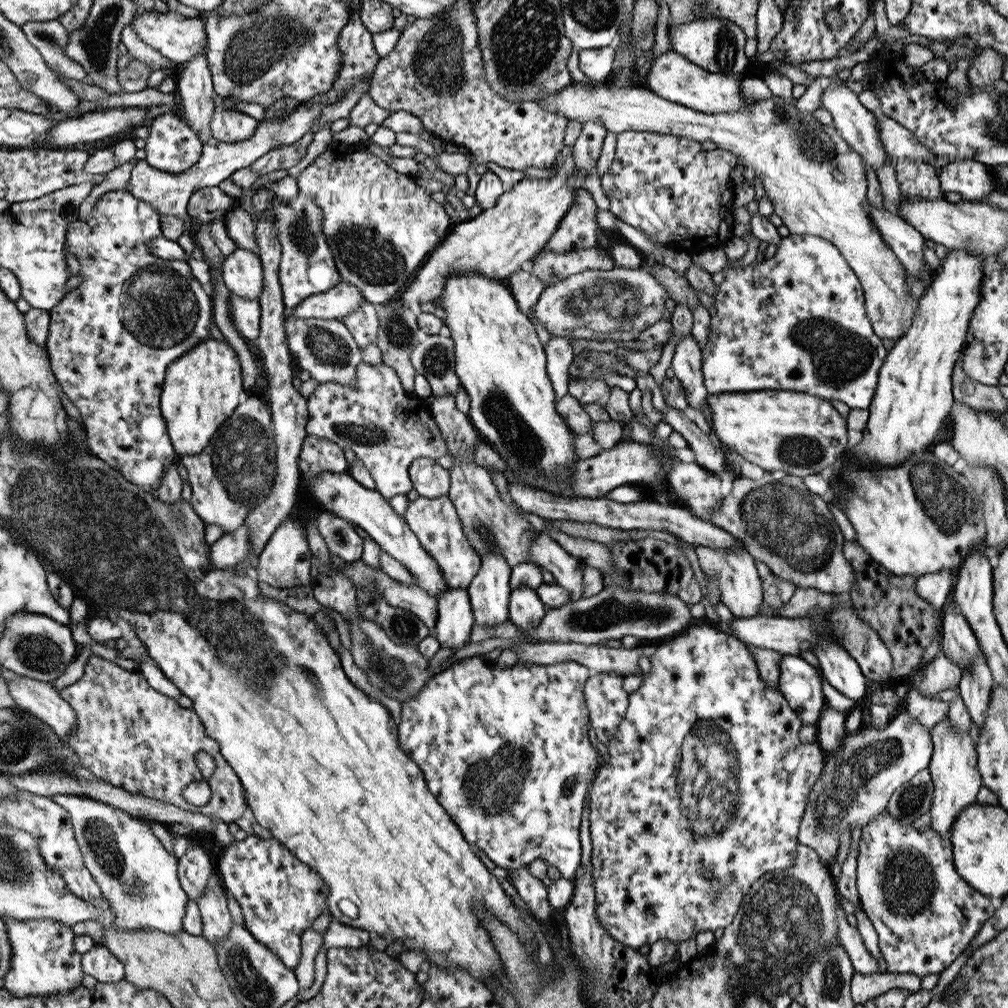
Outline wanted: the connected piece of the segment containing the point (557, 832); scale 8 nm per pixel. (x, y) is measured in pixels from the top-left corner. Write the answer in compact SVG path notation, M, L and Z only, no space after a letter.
M485 656L466 657L451 664L450 667L436 673L420 690L415 698L401 702L402 718L399 724L398 741L400 749L408 753L416 766L422 769L426 785L438 803L446 809L452 821L458 825L468 844L477 846L488 858L508 870L529 865L536 858L543 859L546 864L552 865L560 871L561 876L568 880L575 880L576 870L582 858L580 845L580 824L588 786L592 776L597 774L601 765L600 758L588 737L588 723L590 723L587 707L585 706L584 685L591 676L592 671L583 664L574 661L564 661L546 666L538 666L534 662L526 663L518 660L513 666L501 669L489 662Z

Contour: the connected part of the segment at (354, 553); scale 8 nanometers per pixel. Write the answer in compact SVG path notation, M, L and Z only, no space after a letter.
M325 509L318 514L318 517L315 520L320 536L322 536L326 546L329 548L329 551L334 554L334 556L339 556L346 562L346 564L361 560L364 539L358 535L358 532L356 531L357 526L354 523L340 518L338 515Z

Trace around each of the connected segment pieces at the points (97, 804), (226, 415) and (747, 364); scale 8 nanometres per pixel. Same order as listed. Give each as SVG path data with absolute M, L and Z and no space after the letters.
M56 794L50 796L56 803L63 805L70 813L75 829L75 838L82 849L83 860L102 889L102 896L111 902L111 911L116 915L113 926L139 930L140 927L155 928L167 934L177 934L183 928L183 917L186 916L187 902L190 898L187 892L180 888L179 860L176 860L154 836L150 824L132 818L128 811L116 808L104 801L92 797Z
M211 336L175 361L176 364L172 364L172 368L167 368L168 384L163 384L164 416L168 416L167 432L172 432L172 440L176 440L175 452L180 460L183 456L194 456L203 452L219 428L231 418L240 402L240 394L244 392L244 378L234 348L228 346L226 341L212 339Z
M791 234L786 237L781 237L780 244L777 245L777 251L770 259L762 259L758 263L749 264L747 266L738 266L734 268L734 266L726 265L723 268L724 274L726 277L724 281L719 285L719 291L715 294L715 307L716 314L712 316L710 323L710 331L708 331L708 341L706 341L706 345L702 348L702 372L703 372L703 382L706 390L710 395L718 394L722 392L742 392L742 391L764 391L764 390L790 390L794 392L804 392L805 394L818 396L818 398L822 398L822 400L831 401L831 400L840 400L840 402L844 402L851 409L868 409L870 406L870 402L872 402L872 398L874 398L874 392L876 392L876 386L879 383L879 370L882 364L884 364L884 360L886 360L886 356L888 354L888 349L884 346L883 340L874 333L874 329L872 328L872 323L867 315L867 310L865 307L865 298L862 290L862 285L856 276L856 273L850 269L850 265L848 265L848 261L842 256L842 253L836 249L836 245L832 244L832 241L828 241L824 239L824 237L816 236L816 235L794 235Z

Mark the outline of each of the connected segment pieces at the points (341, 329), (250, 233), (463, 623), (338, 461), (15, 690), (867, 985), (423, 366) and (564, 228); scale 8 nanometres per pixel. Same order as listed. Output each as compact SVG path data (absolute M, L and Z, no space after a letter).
M285 310L284 330L288 349L302 370L308 370L311 377L320 383L335 382L352 385L356 367L362 362L362 351L350 329L340 319L298 318Z
M241 201L236 202L236 205L226 213L224 219L228 237L236 243L237 248L257 250L256 224L250 213L242 209Z
M462 588L442 591L438 597L438 622L432 630L440 641L440 648L452 647L458 650L470 639L474 626L474 611L470 607L470 595Z
M308 435L302 447L301 460L308 463L310 470L304 472L305 482L316 477L320 472L345 473L349 471L345 452L334 442Z
M18 675L7 684L18 707L38 716L62 739L76 729L76 713L60 696L53 683Z
M855 972L851 982L851 997L857 1005L894 988L916 992L921 989L922 979L916 974L886 972L880 975L868 975Z
M441 335L422 336L418 345L410 353L410 360L416 369L416 374L422 375L430 387L432 387L432 396L440 397L452 393L456 396L461 384L455 371L455 350L451 337Z
M576 188L576 198L572 208L564 214L560 227L538 253L542 251L562 253L570 249L598 246L598 234L602 228L596 218L596 209L590 192Z

